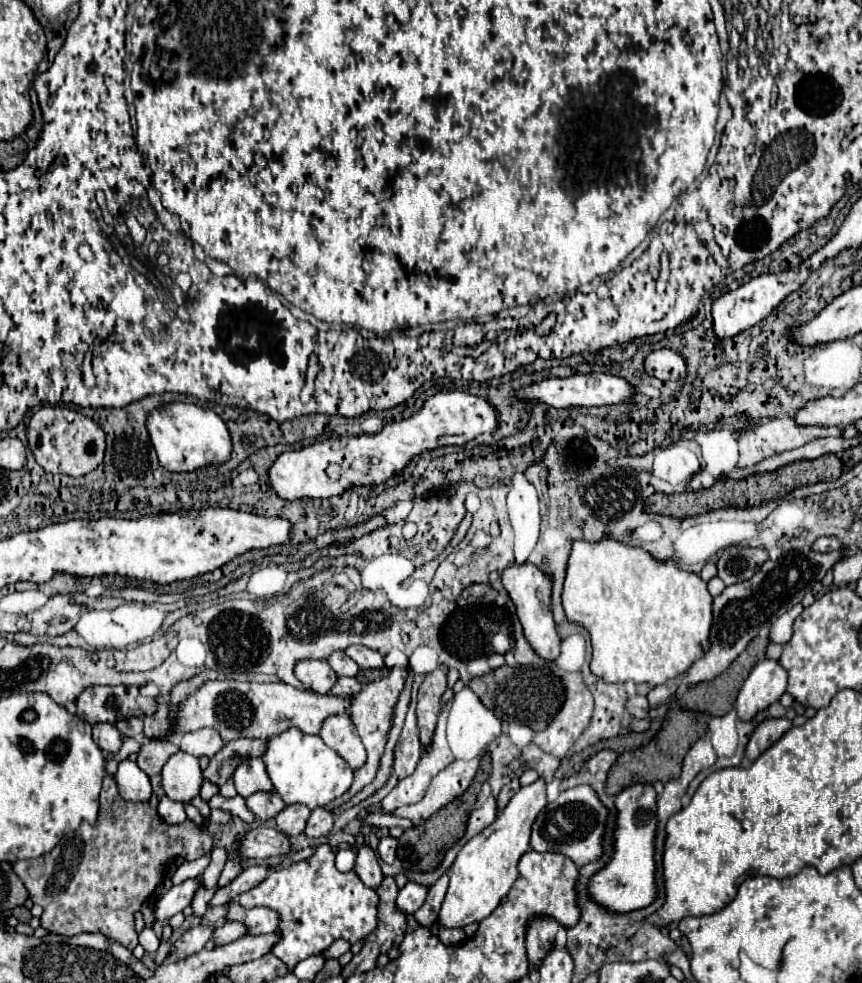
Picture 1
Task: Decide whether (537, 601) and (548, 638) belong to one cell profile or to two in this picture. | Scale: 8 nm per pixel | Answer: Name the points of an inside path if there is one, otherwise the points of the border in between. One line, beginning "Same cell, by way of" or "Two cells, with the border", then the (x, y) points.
Same cell, by way of (532, 625)

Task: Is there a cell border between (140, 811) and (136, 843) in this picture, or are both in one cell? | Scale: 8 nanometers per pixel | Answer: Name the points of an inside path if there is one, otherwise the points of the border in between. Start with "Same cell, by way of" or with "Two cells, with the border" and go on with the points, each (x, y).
Same cell, by way of (140, 827)

